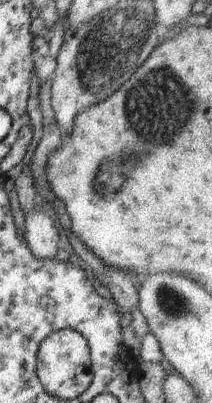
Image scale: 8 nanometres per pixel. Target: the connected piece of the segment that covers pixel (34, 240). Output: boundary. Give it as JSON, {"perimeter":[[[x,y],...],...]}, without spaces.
{"perimeter":[[[37,205],[25,217],[25,241],[32,253],[41,260],[53,258],[59,249],[60,237],[50,217],[52,216],[38,211]]]}

